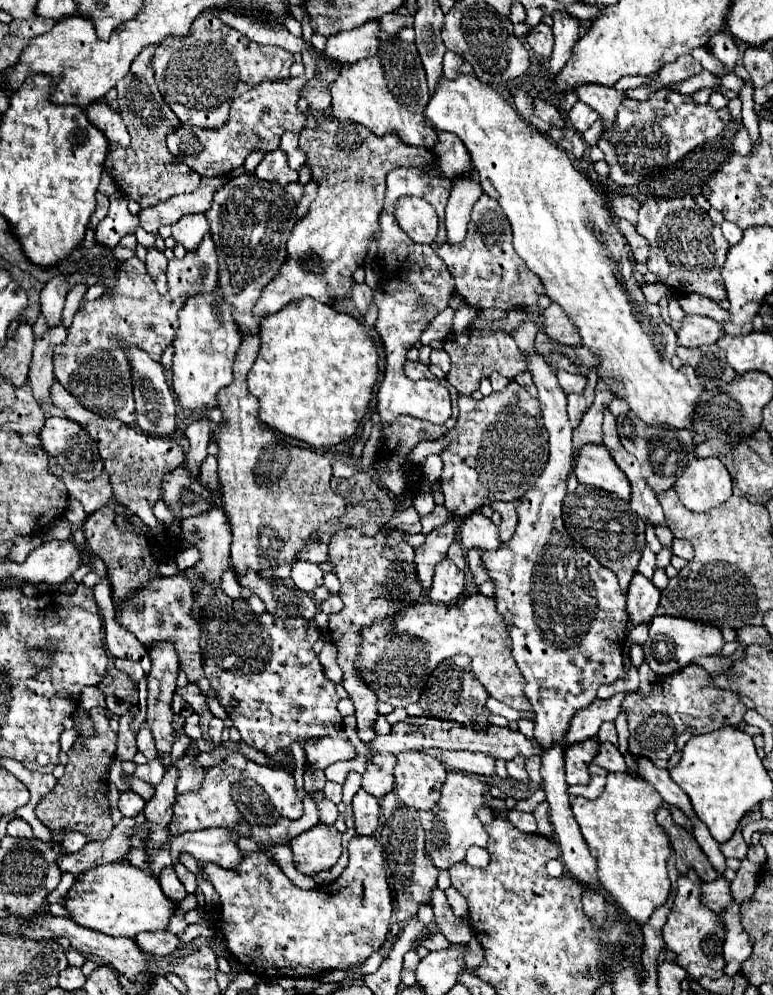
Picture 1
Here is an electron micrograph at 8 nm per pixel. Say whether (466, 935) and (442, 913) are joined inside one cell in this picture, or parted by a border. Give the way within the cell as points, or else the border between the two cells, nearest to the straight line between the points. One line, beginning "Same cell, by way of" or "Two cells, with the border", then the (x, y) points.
Same cell, by way of (450, 929)

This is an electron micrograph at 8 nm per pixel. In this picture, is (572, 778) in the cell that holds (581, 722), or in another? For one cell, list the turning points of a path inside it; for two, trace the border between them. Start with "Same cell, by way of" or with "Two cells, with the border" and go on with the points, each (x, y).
Two cells, with the border (565, 746), (569, 744), (576, 744), (577, 742), (583, 740), (587, 740), (587, 738), (594, 738)

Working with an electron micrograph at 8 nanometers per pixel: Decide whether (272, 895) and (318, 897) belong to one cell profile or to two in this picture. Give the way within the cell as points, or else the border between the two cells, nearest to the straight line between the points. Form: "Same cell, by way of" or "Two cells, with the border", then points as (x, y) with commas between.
Same cell, by way of (295, 894)

